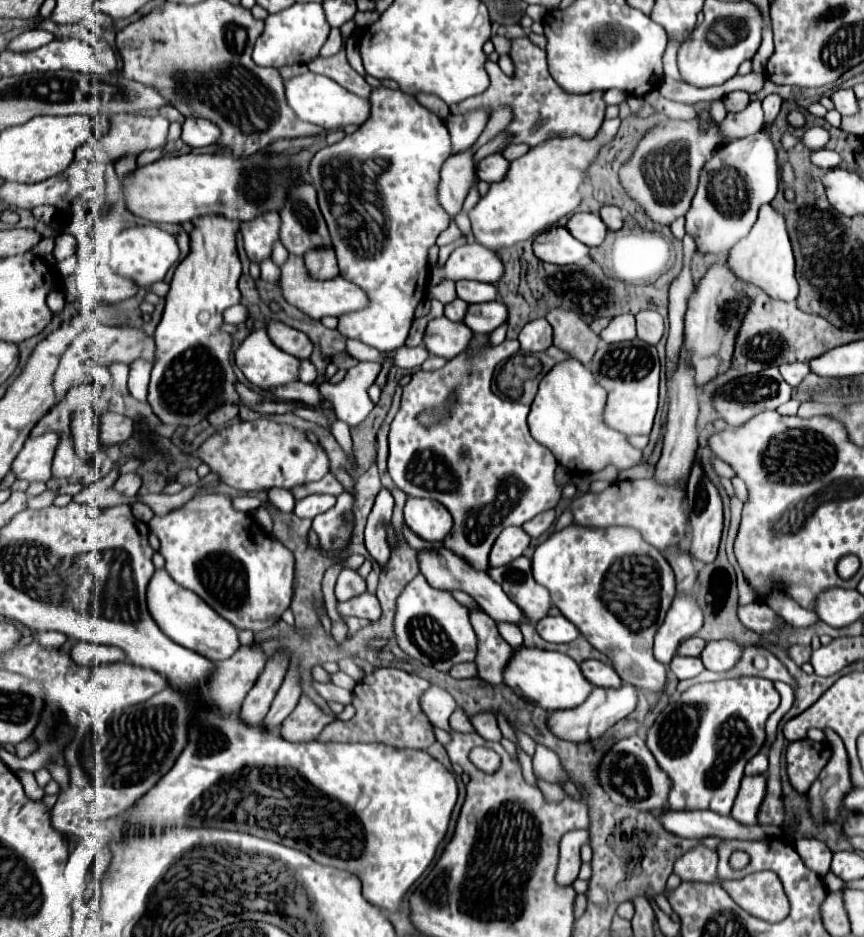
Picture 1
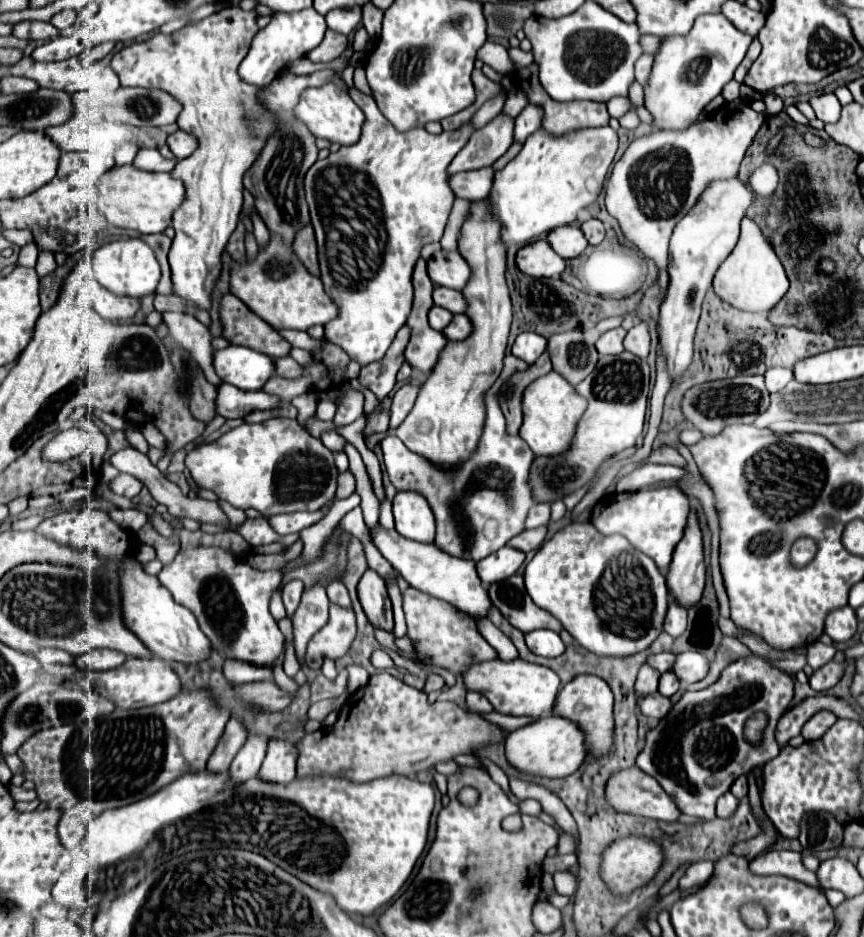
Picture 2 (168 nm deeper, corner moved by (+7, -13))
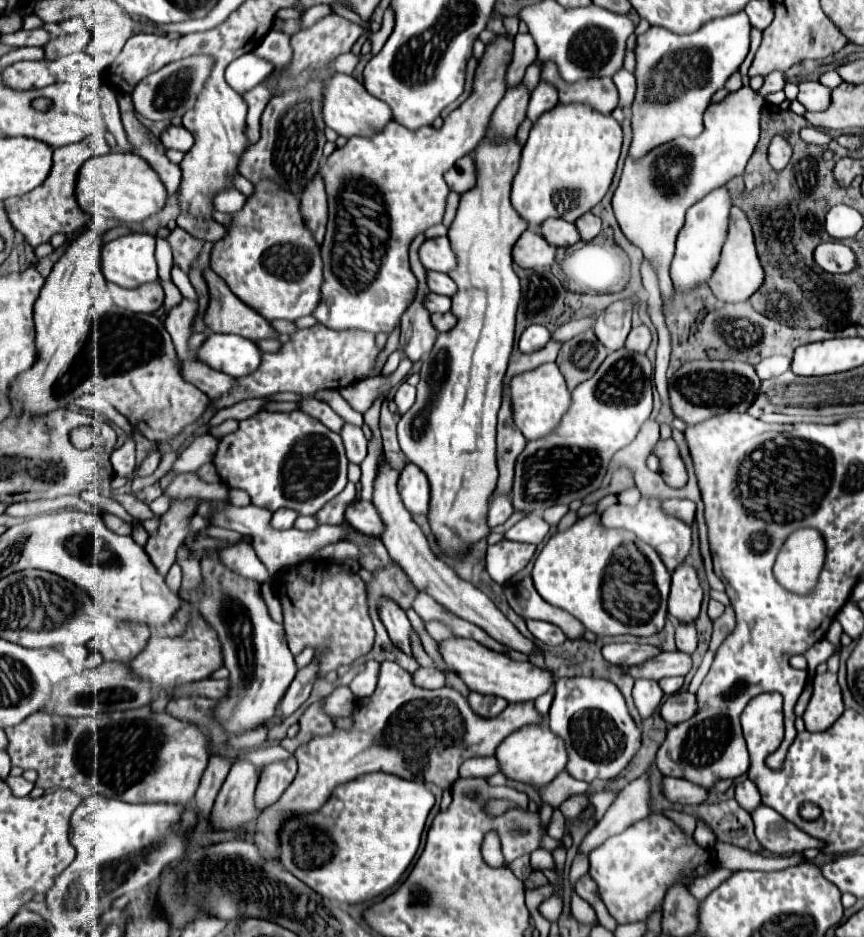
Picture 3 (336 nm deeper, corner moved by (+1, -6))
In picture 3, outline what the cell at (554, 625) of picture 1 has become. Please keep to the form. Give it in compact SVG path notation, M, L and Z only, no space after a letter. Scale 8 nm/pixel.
M528 619L526 625L528 625L528 631L530 631L538 641L546 643L548 647L558 647L558 645L562 645L562 643L566 641L566 635L562 633L562 629L556 627L556 625L552 625L552 623Z

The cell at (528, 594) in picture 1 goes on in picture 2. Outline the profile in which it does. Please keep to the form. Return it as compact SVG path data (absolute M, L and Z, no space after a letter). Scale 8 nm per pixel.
M520 574L510 576L504 582L494 582L488 588L490 602L504 614L504 618L524 634L538 628L562 632L562 624L550 612L538 608L524 588Z

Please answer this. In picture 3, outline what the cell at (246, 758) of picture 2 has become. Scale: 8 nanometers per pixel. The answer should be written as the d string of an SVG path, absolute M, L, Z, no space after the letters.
M246 759L232 765L212 809L212 817L216 817L216 825L220 825L220 829L258 819L254 807L254 789L258 781L256 773L258 767Z

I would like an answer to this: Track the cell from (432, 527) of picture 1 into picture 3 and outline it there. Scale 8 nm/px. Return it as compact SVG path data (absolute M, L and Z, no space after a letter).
M408 463L398 479L398 493L404 503L404 507L412 515L428 515L428 503L430 503L430 485L426 475L414 465Z

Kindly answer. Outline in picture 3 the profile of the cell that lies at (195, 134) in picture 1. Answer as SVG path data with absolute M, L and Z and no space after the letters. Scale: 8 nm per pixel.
M170 125L162 135L160 141L164 143L166 149L178 149L178 151L188 151L194 145L194 137L186 127L174 127Z

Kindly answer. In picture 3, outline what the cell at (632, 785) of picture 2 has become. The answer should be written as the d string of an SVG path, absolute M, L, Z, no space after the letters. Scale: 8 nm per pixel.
M674 777L662 779L662 793L670 801L682 803L682 805L698 805L698 803L706 801L706 797L708 797L706 789L700 789L698 785L692 785L690 781L674 779Z

